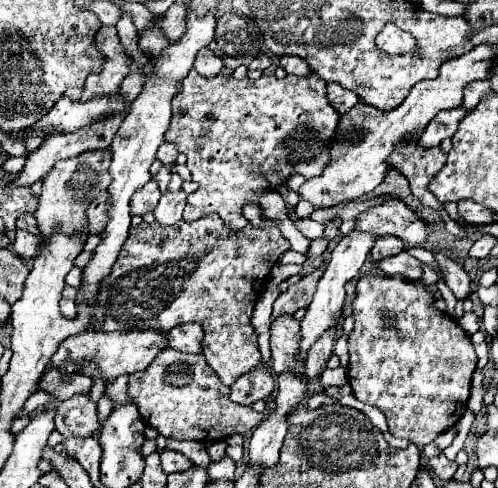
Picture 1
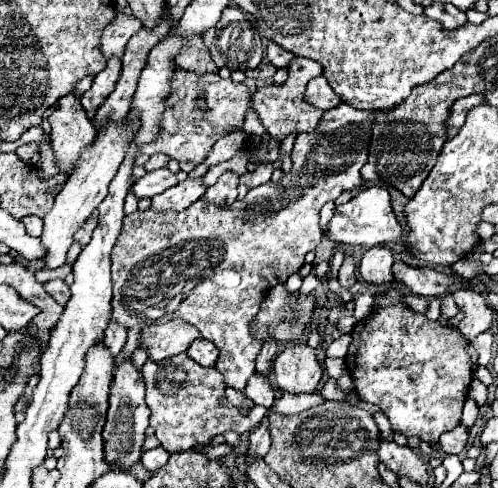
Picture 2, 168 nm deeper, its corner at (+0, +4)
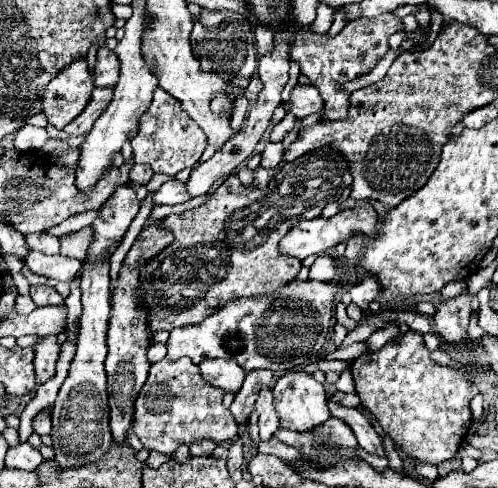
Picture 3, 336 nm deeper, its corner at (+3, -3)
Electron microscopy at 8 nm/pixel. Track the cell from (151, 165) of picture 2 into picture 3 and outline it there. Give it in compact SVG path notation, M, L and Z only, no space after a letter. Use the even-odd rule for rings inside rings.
M135 164L129 172L129 180L131 182L137 182L137 184L147 184L151 180L153 172L151 168L147 168L147 164Z

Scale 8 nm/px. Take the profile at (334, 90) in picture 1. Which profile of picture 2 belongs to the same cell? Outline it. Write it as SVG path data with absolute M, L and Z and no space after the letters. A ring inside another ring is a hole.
M314 77L308 87L306 87L306 93L304 93L304 101L308 101L310 105L326 111L334 105L340 105L340 99L336 97L336 93L330 89L326 77Z

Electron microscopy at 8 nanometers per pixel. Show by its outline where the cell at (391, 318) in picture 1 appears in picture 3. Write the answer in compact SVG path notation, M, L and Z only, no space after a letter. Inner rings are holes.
M409 330L393 340L389 340L381 350L367 352L351 362L351 374L355 378L355 392L365 408L369 408L383 430L401 446L401 456L419 460L425 464L439 464L451 460L457 448L461 446L465 434L471 428L471 410L469 402L479 392L471 382L465 382L463 376L447 366L439 366L429 358L429 350L423 342L423 334Z

